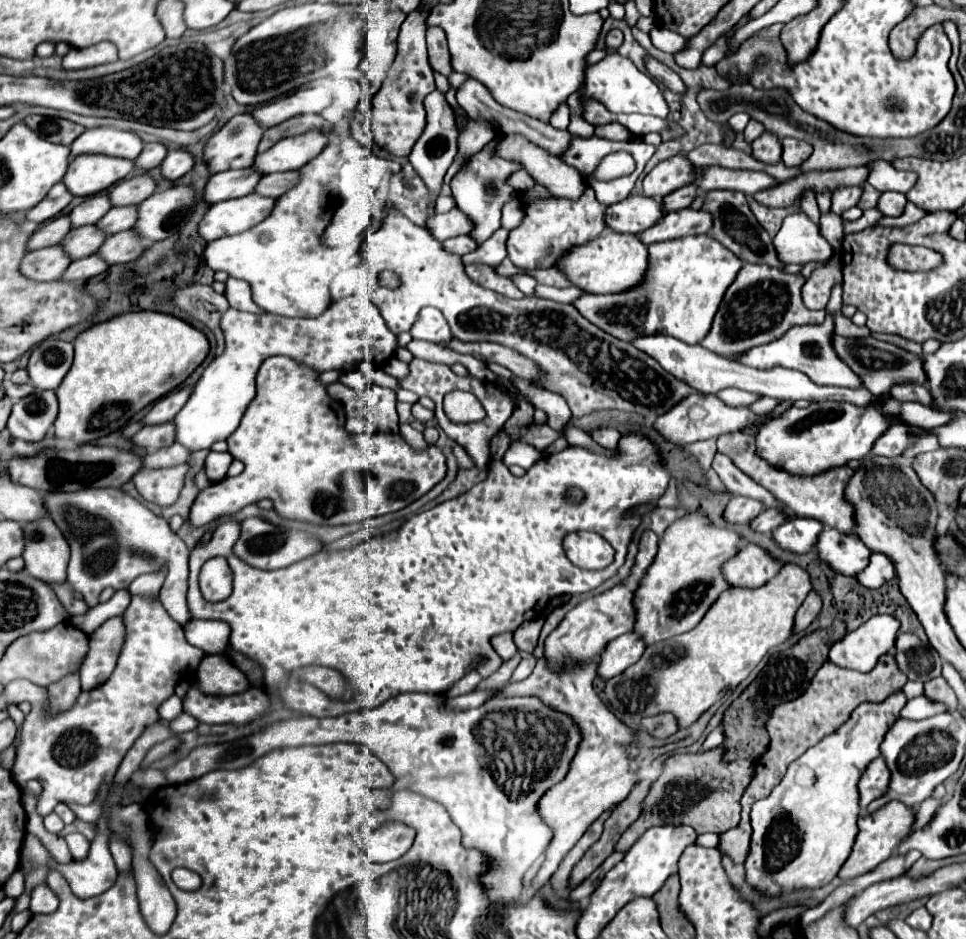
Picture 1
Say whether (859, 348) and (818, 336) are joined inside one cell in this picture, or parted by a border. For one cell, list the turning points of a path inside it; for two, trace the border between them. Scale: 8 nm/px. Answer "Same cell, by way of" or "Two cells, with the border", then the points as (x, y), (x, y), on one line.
Two cells, with the border (835, 332), (831, 336), (831, 348), (834, 348), (835, 354), (842, 361), (845, 361), (848, 367), (854, 370), (854, 373), (858, 374), (862, 388)

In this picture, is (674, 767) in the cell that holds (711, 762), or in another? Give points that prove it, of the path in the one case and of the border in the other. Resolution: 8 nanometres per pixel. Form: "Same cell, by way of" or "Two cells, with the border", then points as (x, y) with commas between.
Same cell, by way of (692, 762)

